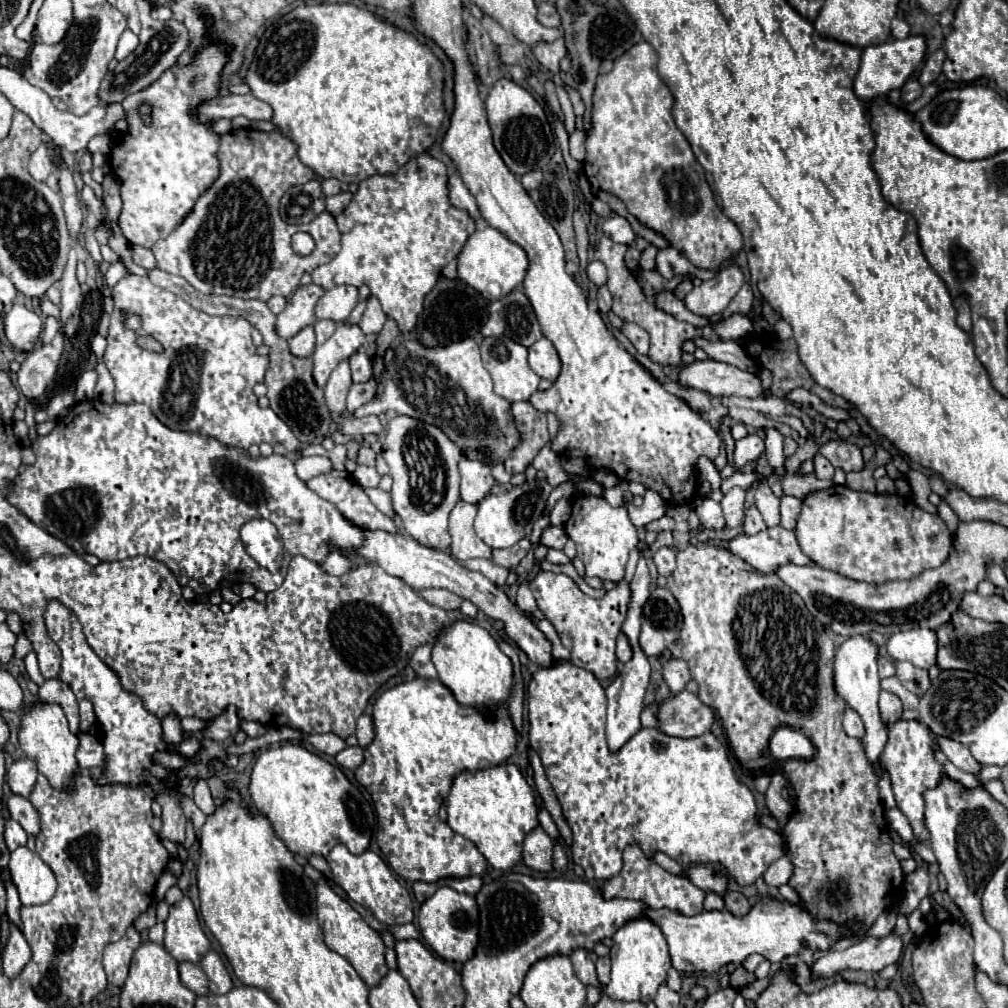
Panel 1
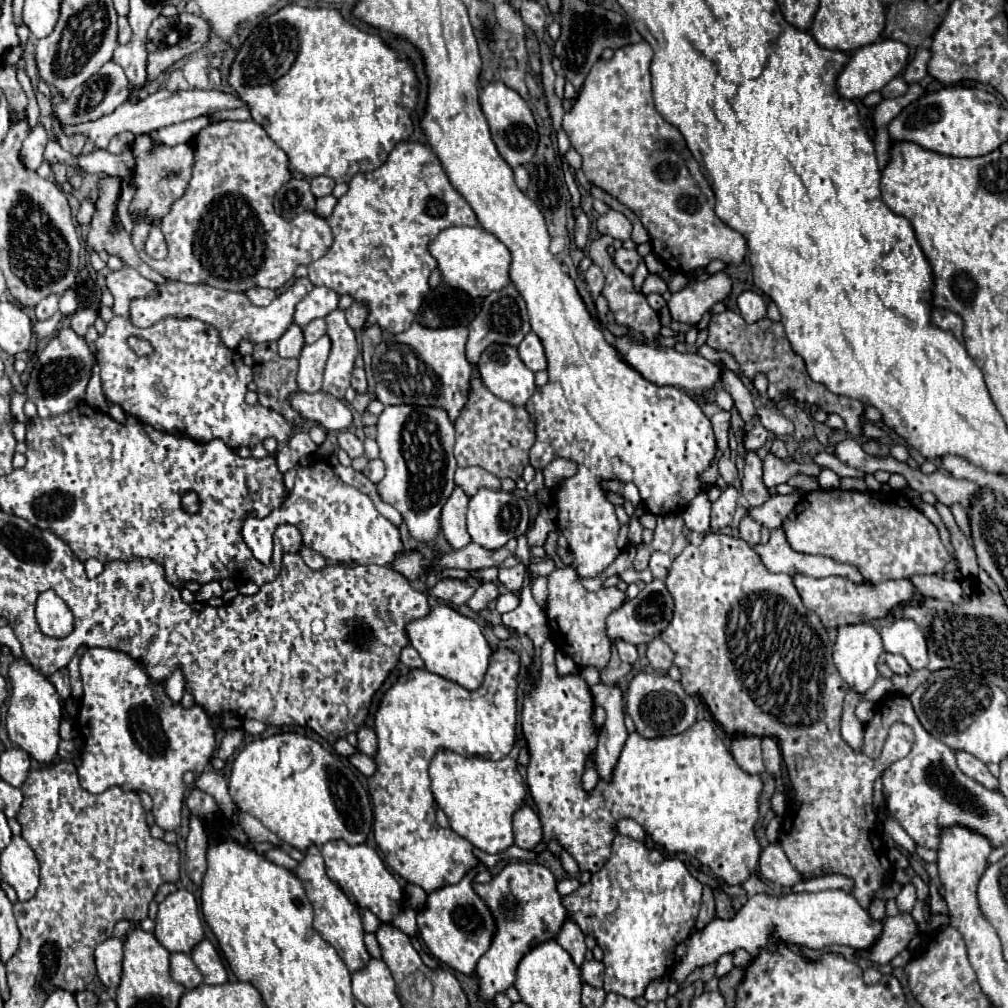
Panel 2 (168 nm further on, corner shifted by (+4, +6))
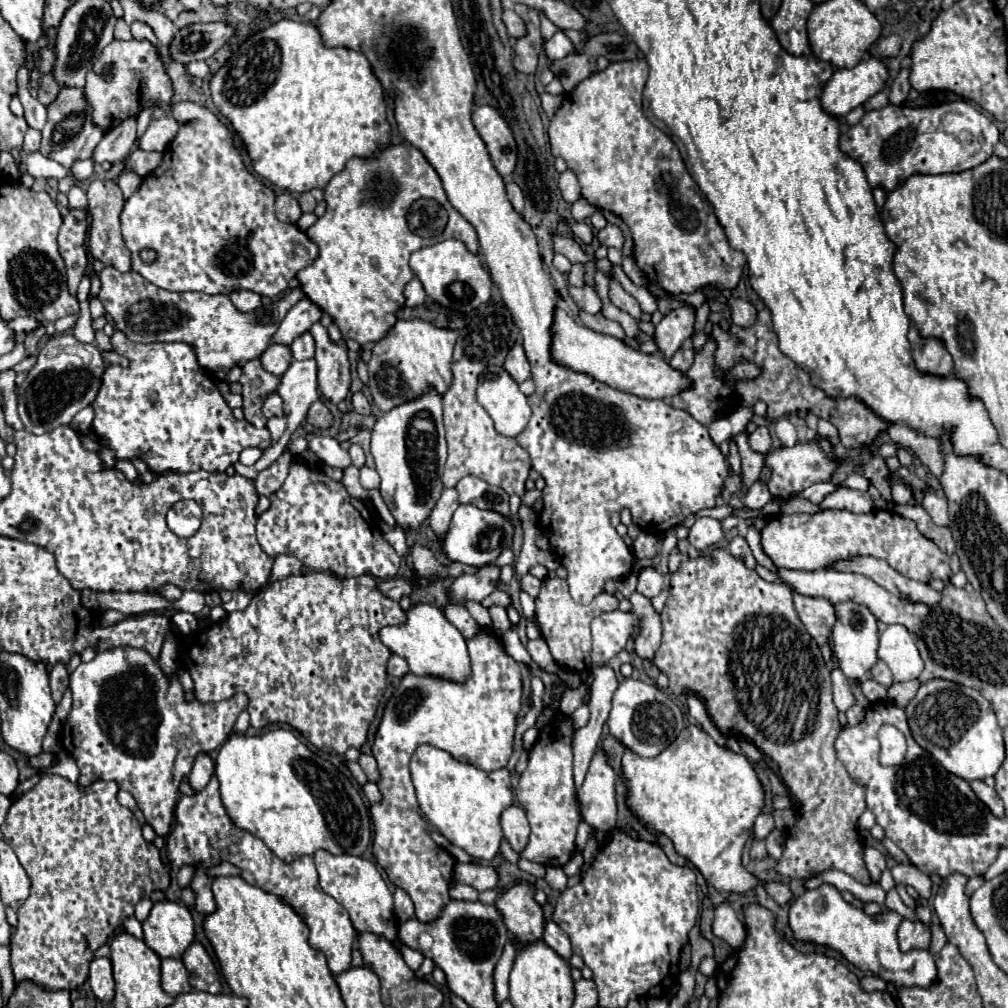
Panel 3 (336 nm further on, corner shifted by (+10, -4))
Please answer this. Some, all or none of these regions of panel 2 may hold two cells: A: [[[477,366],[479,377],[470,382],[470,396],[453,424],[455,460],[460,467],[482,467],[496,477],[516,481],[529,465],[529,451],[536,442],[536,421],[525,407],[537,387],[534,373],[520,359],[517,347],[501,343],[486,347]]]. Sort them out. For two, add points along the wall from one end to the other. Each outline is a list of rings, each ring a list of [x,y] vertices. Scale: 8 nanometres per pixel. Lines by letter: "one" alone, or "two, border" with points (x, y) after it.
A: two, border (479, 375), (481, 382), (499, 398), (524, 406)

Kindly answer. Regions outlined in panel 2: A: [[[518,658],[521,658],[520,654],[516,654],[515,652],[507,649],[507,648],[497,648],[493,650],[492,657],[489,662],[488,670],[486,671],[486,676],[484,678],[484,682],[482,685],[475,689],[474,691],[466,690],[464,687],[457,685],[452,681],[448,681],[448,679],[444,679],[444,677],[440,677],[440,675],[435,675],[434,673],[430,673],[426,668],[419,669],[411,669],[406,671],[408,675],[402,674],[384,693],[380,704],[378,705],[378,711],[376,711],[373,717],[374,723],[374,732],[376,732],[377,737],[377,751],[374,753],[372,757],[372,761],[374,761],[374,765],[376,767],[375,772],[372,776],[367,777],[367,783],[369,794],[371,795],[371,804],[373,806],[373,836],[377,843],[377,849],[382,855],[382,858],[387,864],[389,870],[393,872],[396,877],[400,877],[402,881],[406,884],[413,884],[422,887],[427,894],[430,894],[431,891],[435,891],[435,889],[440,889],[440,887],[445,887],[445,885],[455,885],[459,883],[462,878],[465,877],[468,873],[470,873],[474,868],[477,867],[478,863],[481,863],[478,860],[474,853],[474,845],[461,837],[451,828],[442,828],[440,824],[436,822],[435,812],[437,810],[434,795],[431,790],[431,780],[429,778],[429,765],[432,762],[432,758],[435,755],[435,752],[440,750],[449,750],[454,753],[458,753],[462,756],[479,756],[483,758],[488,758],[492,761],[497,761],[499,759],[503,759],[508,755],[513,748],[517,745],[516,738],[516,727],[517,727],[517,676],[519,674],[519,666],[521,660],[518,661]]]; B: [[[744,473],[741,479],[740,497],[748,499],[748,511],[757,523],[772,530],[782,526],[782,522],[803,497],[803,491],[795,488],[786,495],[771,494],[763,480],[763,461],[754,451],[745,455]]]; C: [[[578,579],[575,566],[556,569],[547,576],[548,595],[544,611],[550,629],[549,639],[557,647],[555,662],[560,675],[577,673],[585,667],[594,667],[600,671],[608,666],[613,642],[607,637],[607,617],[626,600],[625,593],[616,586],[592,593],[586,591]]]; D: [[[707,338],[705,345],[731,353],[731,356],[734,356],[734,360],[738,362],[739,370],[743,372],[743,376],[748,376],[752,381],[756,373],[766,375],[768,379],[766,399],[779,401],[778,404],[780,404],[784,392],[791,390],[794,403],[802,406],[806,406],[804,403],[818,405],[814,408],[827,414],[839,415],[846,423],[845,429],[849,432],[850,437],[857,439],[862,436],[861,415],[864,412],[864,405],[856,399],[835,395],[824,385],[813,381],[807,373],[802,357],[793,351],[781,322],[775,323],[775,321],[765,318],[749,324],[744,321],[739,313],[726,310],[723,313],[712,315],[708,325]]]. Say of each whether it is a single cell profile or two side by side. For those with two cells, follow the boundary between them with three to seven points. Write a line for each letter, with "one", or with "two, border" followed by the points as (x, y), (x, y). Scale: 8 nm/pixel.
A: one
B: two, border (772, 494), (760, 506), (747, 507)
C: two, border (557, 650), (561, 650), (566, 654), (579, 670)
D: one

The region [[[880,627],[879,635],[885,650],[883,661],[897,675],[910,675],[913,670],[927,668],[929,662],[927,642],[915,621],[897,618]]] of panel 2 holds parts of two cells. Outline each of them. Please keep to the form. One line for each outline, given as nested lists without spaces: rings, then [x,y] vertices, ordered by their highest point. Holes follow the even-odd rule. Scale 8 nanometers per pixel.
[[[897,618],[882,626],[885,625],[888,627],[879,629],[885,652],[902,655],[912,670],[927,668],[927,642],[919,625],[907,618]]]
[[[884,652],[883,661],[897,675],[910,675],[913,672],[908,661],[902,655]]]

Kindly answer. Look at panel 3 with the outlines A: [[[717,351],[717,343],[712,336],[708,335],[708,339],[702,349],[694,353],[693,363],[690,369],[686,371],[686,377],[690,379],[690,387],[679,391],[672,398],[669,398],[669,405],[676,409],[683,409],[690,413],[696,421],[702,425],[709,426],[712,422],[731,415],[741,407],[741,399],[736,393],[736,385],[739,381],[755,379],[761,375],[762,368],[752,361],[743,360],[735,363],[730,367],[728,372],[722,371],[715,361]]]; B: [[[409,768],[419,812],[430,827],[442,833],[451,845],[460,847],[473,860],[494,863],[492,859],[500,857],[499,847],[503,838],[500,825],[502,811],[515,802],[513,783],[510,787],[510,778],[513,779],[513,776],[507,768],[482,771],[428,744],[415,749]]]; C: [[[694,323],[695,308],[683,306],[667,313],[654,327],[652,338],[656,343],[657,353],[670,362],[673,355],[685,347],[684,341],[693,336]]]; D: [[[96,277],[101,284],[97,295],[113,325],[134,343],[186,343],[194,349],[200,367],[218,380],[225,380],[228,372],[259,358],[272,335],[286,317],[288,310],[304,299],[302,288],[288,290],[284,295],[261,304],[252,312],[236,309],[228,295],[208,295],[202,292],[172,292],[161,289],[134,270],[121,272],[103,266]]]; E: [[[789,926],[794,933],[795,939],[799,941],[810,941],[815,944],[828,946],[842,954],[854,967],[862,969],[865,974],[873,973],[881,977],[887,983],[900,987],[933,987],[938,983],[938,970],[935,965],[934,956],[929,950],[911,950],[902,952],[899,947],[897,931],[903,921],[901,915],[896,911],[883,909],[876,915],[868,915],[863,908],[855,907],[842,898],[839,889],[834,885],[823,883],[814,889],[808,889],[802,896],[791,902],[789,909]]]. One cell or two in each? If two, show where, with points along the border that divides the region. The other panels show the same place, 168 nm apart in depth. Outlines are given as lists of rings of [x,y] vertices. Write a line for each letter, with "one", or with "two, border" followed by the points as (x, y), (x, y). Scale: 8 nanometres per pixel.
A: one
B: one
C: one
D: one
E: one

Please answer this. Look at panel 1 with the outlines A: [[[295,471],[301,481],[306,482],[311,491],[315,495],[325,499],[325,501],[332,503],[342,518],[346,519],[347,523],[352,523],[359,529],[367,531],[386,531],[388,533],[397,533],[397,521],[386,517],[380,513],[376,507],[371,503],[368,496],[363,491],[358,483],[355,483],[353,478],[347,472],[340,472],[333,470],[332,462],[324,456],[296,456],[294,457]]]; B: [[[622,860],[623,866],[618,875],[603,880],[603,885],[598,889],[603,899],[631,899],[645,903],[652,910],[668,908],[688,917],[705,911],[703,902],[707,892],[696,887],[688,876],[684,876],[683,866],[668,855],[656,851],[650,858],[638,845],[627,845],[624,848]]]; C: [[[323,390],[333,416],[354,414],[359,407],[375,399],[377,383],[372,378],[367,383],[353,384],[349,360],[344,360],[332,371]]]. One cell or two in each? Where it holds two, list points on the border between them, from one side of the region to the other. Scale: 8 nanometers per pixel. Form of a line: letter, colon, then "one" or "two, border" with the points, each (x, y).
A: two, border (332, 470), (321, 472), (304, 481)
B: two, border (650, 858), (673, 874), (682, 874)
C: two, border (353, 384), (346, 395), (346, 412)

